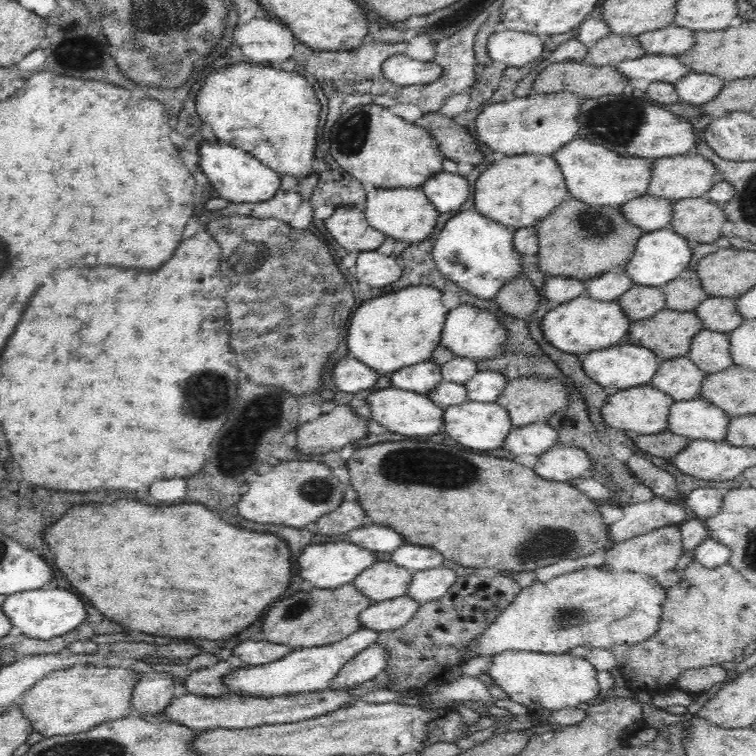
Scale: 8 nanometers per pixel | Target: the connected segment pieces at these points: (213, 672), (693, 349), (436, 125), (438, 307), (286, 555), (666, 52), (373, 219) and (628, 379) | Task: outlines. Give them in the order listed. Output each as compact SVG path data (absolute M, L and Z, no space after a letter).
M220 660L218 663L197 669L187 675L183 685L186 687L188 694L204 697L223 698L226 694L225 686L221 684L223 674L230 672L232 667Z
M700 330L690 341L685 358L705 373L720 372L730 368L734 362L730 357L730 344L726 333Z
M425 113L413 122L425 128L439 142L440 152L447 159L478 165L482 153L478 151L478 140L466 131L461 120L455 120L436 113Z
M418 286L388 296L370 296L358 306L346 327L348 356L360 360L378 375L432 359L434 348L440 345L442 327L448 316L448 308L442 306L442 296L436 288Z
M116 500L112 506L104 502L74 504L41 534L44 534L46 546L54 550L56 568L96 610L104 616L128 616L110 620L148 634L224 640L258 620L266 606L290 584L290 552L282 538L276 536L274 542L272 534L236 528L204 504L150 506L140 500Z
M670 24L666 28L643 32L637 36L647 55L678 56L694 44L694 31Z
M362 183L366 205L363 210L368 226L396 240L415 243L424 240L434 230L440 214L422 192L421 187L398 187L385 189L372 183Z
M626 342L616 343L608 348L592 350L580 358L580 365L582 365L582 370L586 376L610 391L646 385L660 366L660 361L648 348Z

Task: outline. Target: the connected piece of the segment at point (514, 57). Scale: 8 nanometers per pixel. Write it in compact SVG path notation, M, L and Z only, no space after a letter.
M504 28L488 37L486 48L492 60L521 67L540 56L542 44L543 37Z

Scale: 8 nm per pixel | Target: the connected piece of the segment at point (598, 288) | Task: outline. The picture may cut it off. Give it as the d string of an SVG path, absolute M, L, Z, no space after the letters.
M616 272L599 274L583 282L584 294L590 299L600 301L617 301L628 288L634 286L627 274L616 274Z

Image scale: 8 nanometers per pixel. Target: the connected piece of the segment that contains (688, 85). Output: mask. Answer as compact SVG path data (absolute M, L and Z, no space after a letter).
M688 71L673 86L685 103L701 105L714 98L725 84L726 82L717 76Z

